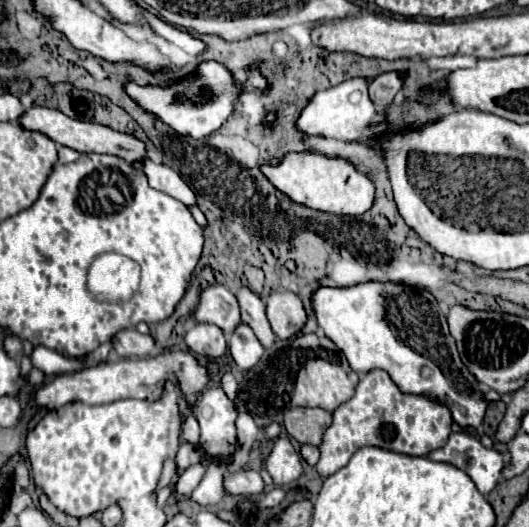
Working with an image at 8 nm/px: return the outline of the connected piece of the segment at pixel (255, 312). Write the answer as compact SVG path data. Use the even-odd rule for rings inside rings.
M240 288L236 292L236 298L240 302L240 312L242 312L242 320L254 330L254 334L258 336L258 340L262 342L264 348L270 348L276 340L270 322L266 320L266 310L262 308L262 298L256 296L254 292L250 292L248 288Z

